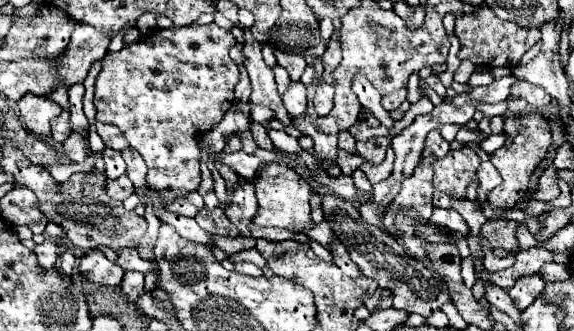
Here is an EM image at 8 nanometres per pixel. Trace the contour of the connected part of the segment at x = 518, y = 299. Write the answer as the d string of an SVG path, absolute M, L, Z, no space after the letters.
M536 272L536 274L530 274L530 276L520 276L520 278L516 280L516 284L510 288L508 294L510 294L512 300L518 304L518 308L524 310L524 308L528 308L528 306L534 302L534 298L544 290L544 286L546 286L546 282L542 280L540 272Z

